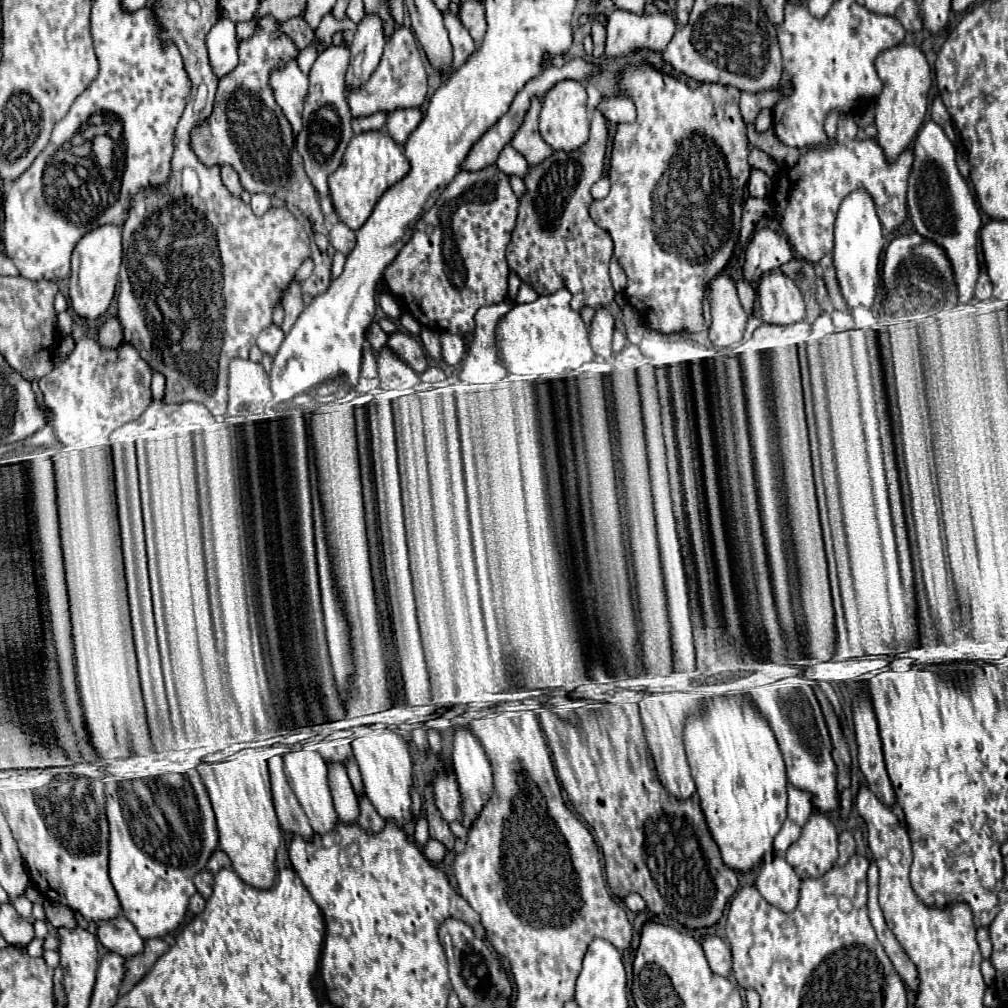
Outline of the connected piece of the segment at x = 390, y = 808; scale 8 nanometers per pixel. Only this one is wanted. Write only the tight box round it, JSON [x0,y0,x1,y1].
[353,730,413,826]

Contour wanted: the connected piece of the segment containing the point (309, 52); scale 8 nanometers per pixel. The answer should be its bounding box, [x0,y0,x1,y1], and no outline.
[297,44,319,74]

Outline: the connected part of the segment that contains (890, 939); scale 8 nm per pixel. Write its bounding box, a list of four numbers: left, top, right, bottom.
[869,858,919,994]

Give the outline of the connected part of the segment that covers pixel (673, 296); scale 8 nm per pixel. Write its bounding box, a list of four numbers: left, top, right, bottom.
[591,64,751,334]

